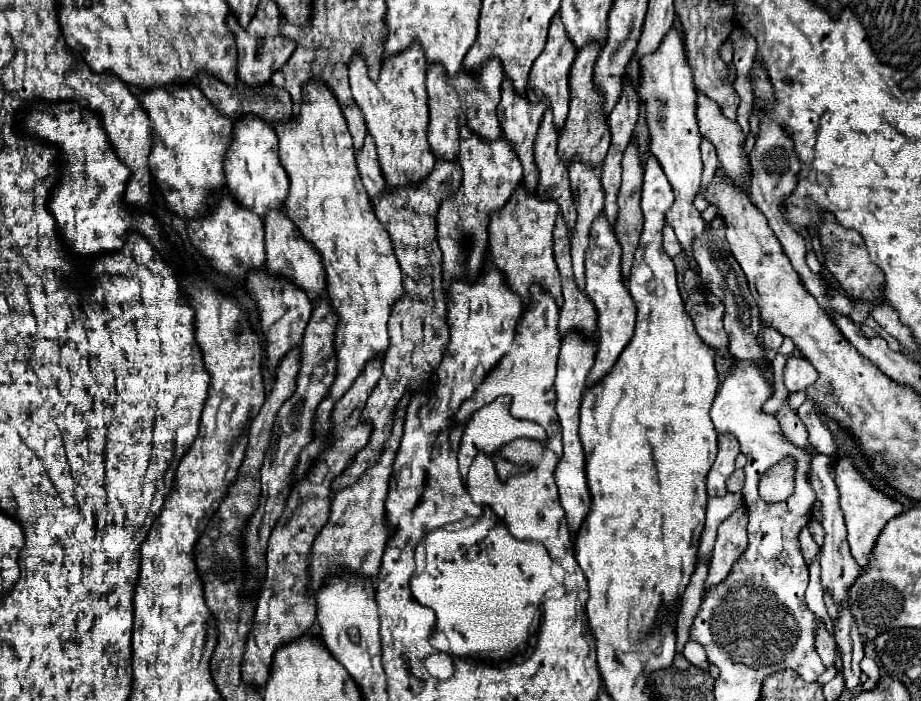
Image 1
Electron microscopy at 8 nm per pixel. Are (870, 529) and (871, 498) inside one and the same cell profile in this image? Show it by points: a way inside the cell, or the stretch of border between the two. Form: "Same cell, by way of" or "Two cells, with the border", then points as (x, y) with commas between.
Same cell, by way of (874, 514)

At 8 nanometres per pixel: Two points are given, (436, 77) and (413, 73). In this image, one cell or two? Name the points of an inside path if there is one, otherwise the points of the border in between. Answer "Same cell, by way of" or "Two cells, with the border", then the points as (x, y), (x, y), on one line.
Two cells, with the border (428, 64), (425, 81), (428, 95), (429, 110), (427, 137), (431, 151), (433, 152), (433, 155), (435, 155), (436, 157)

